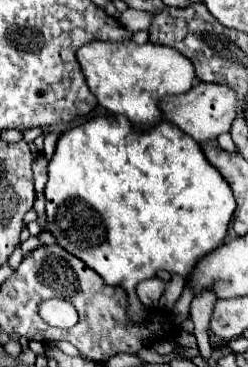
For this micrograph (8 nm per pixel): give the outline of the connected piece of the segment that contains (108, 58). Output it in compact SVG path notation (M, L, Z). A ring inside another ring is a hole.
M121 39L121 43L113 43L113 41L93 41L87 43L83 47L79 47L77 53L79 65L83 69L83 75L87 79L87 85L91 89L91 93L97 97L97 101L101 103L101 107L105 107L111 115L125 115L137 129L147 129L153 123L161 121L161 109L159 109L159 99L163 95L179 95L185 93L193 87L195 83L195 71L193 65L189 63L187 57L183 57L181 53L177 53L171 47L165 45L153 45L151 41L137 45L131 39Z

